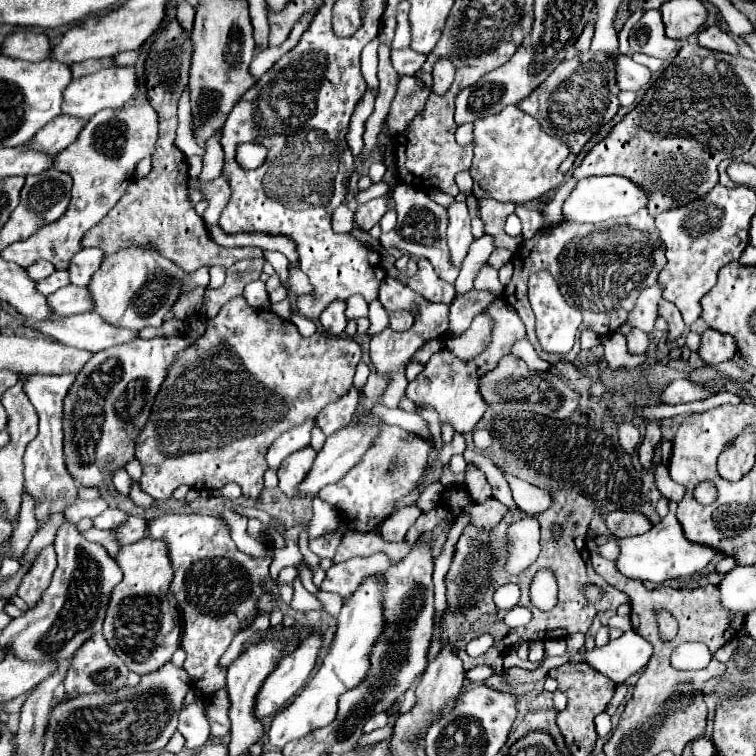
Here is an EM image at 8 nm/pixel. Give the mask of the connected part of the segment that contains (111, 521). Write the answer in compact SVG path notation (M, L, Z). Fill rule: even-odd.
M109 508L93 520L93 526L100 530L113 530L125 522L127 517L125 512Z

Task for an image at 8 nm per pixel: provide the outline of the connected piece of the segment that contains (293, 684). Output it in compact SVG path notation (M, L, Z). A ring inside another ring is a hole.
M311 635L299 645L295 653L291 653L277 665L277 669L265 679L265 685L257 693L253 711L255 717L263 719L275 715L297 695L297 691L305 685L311 669L315 667L319 647L321 647L321 637Z

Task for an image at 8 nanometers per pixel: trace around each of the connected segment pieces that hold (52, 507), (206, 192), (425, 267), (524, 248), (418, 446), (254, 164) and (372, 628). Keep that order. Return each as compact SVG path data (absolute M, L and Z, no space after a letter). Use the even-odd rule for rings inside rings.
M19 375L23 383L23 391L35 405L39 413L39 435L27 445L25 451L25 491L35 501L35 519L39 529L49 521L53 513L63 513L77 499L77 485L73 483L65 461L63 461L63 431L61 431L61 415L63 415L63 399L69 391L69 385L75 381L75 375Z
M219 175L217 179L213 179L209 183L193 179L191 185L193 185L193 189L201 191L203 197L207 199L207 209L205 209L205 215L203 215L205 223L217 223L223 207L229 201L229 195L231 195L231 189L229 189L225 175Z
M419 261L419 271L407 281L407 287L421 293L425 299L433 303L447 303L447 305L453 301L453 291L455 291L455 285L441 281L433 265L429 265L427 261Z
M641 209L635 215L605 223L575 225L563 221L555 227L541 229L535 237L523 241L523 245L515 251L511 263L515 271L511 283L503 291L503 299L513 305L515 295L515 311L525 323L527 339L531 341L537 355L553 365L559 360L573 362L576 359L581 350L580 334L583 329L591 329L597 335L605 337L609 333L615 333L623 325L639 293L645 287L655 285L659 271L665 267L665 245L659 239L659 231L649 211ZM541 269L549 269L549 273L559 283L567 303L583 313L583 323L577 332L574 346L562 356L545 352L535 335L535 315L527 301L527 279L531 273Z
M379 423L379 433L371 449L367 449L365 457L357 463L357 467L353 467L339 483L323 487L319 497L335 505L349 519L351 529L373 531L381 525L381 521L385 521L393 513L395 501L407 495L417 485L417 479L427 467L429 451L431 447L427 441L413 439L407 431L399 427Z
M241 143L237 147L237 163L243 169L257 169L263 165L267 157L267 149L257 143Z
M381 575L367 577L363 585L351 595L351 599L343 605L343 611L337 619L337 631L329 645L329 651L323 659L323 665L319 667L317 675L305 685L305 689L293 699L291 705L287 705L281 713L273 717L273 723L267 731L269 743L283 749L285 743L293 739L301 739L313 729L327 727L337 713L337 701L345 693L345 689L353 689L359 685L369 669L369 651L371 645L381 635L381 629L385 627L383 621L383 607L381 607L381 593L383 593L383 579Z

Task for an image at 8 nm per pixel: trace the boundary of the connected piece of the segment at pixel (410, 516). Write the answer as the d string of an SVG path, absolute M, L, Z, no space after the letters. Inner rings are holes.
M413 505L413 507L405 507L399 513L395 513L393 517L389 517L389 521L385 521L385 525L381 525L381 537L389 543L397 543L405 537L407 529L415 523L415 519L421 515L421 511Z

